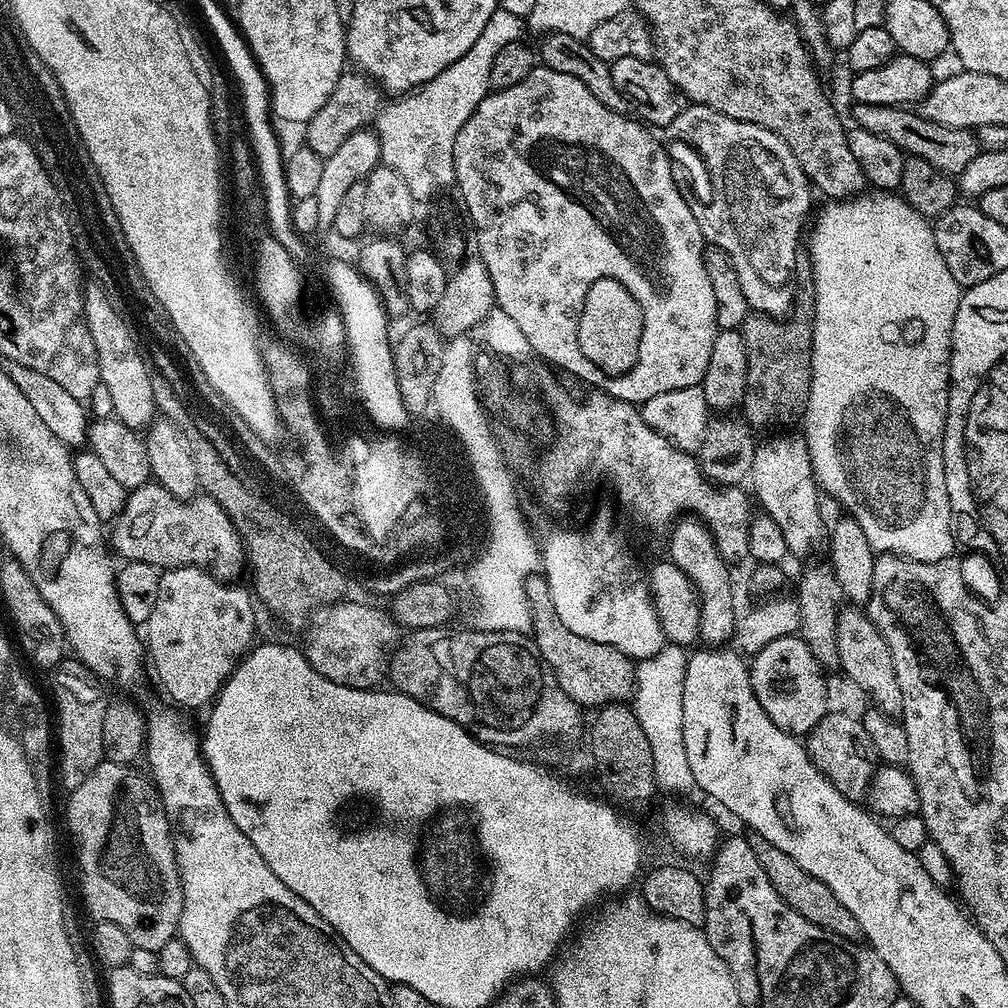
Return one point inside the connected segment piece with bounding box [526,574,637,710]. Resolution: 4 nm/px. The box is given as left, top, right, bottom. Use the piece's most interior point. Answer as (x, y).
(593, 674)

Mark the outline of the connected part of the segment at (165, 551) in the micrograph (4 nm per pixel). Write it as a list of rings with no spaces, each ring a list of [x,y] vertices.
[[[143,484],[141,488],[129,491],[124,509],[111,528],[111,547],[116,547],[125,561],[146,562],[161,570],[202,568],[225,582],[235,581],[236,575],[246,568],[246,553],[240,533],[226,510],[203,494],[181,502],[160,484]]]

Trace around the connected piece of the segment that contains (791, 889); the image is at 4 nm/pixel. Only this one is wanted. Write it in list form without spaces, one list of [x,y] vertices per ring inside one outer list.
[[[752,834],[748,836],[748,841],[754,854],[758,854],[758,862],[762,862],[762,870],[766,870],[766,878],[770,878],[770,886],[778,890],[778,898],[782,898],[786,906],[798,910],[798,914],[802,914],[806,922],[814,922],[814,926],[833,932],[843,940],[864,940],[864,931],[862,926],[858,926],[858,918],[854,918],[854,914],[850,914],[850,910],[842,906],[842,901],[834,895],[834,890],[830,890],[830,886],[826,886],[826,882],[814,878],[814,874],[806,874],[806,870],[802,870],[802,866],[798,866],[798,862],[794,862],[790,854],[778,850],[778,846],[770,846],[766,838]]]

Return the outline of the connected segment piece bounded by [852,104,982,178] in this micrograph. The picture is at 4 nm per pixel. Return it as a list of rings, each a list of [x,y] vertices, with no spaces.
[[[856,104],[853,109],[855,127],[870,130],[870,134],[878,134],[894,142],[894,146],[898,146],[908,156],[922,158],[930,162],[930,166],[938,166],[938,170],[947,172],[953,178],[959,177],[960,172],[966,170],[966,166],[970,166],[970,162],[974,162],[974,158],[982,151],[980,143],[976,141],[975,131],[930,122],[930,118],[922,118],[919,111],[909,110],[904,106],[895,108],[894,106]]]

